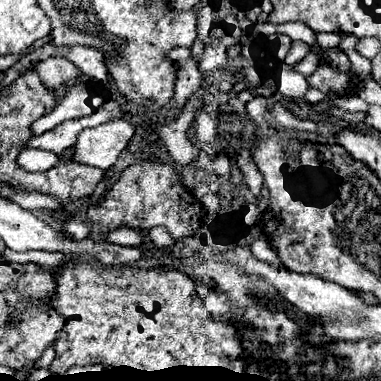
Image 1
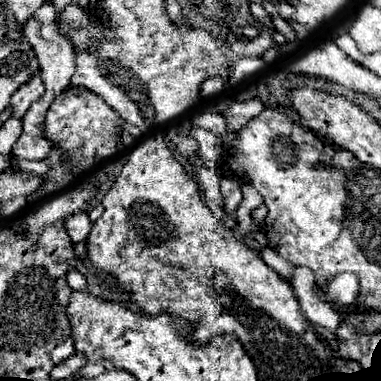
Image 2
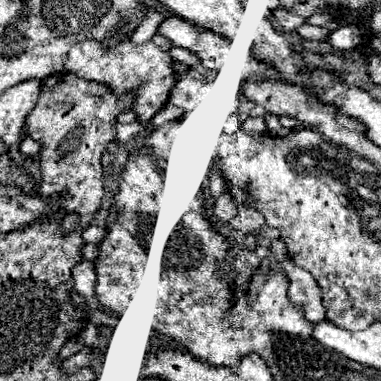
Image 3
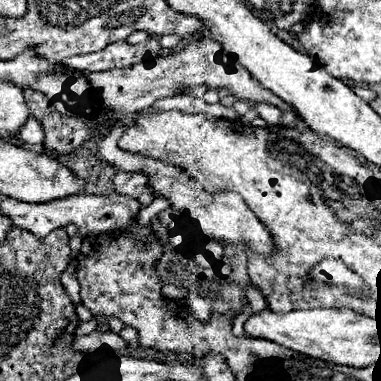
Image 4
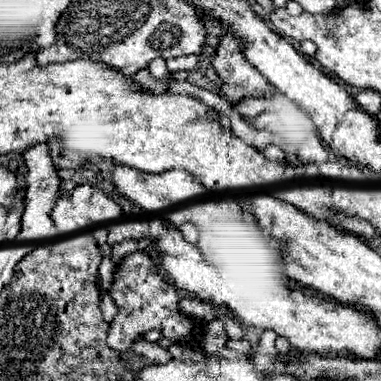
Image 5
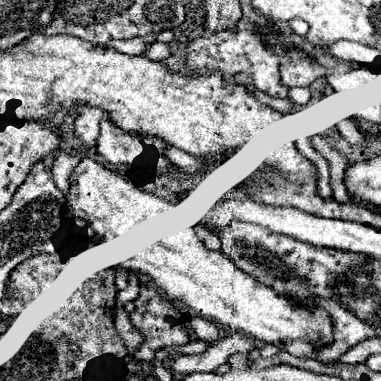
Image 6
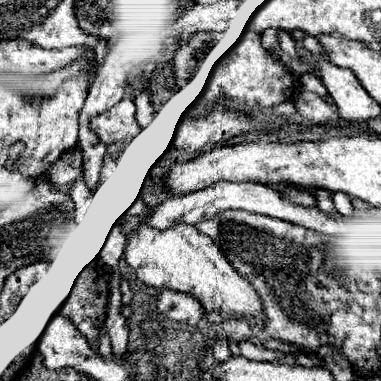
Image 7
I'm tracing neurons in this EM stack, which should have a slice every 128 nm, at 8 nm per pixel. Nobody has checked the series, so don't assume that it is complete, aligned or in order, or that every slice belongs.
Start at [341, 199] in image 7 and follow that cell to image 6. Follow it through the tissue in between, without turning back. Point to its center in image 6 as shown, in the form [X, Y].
[339, 163]

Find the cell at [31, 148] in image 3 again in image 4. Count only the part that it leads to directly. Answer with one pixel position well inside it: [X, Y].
[31, 132]

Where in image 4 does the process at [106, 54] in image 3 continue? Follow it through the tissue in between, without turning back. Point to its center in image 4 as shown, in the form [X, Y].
[118, 55]

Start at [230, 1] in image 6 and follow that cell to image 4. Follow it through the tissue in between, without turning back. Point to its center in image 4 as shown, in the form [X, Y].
[120, 93]

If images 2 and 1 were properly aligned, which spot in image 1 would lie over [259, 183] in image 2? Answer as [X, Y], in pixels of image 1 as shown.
[254, 182]

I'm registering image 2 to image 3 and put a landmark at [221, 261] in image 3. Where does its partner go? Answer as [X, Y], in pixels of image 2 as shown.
[197, 242]

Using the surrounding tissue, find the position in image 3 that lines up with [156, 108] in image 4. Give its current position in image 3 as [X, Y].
[156, 110]

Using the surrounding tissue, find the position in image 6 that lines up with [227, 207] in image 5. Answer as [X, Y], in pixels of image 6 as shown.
[236, 231]

